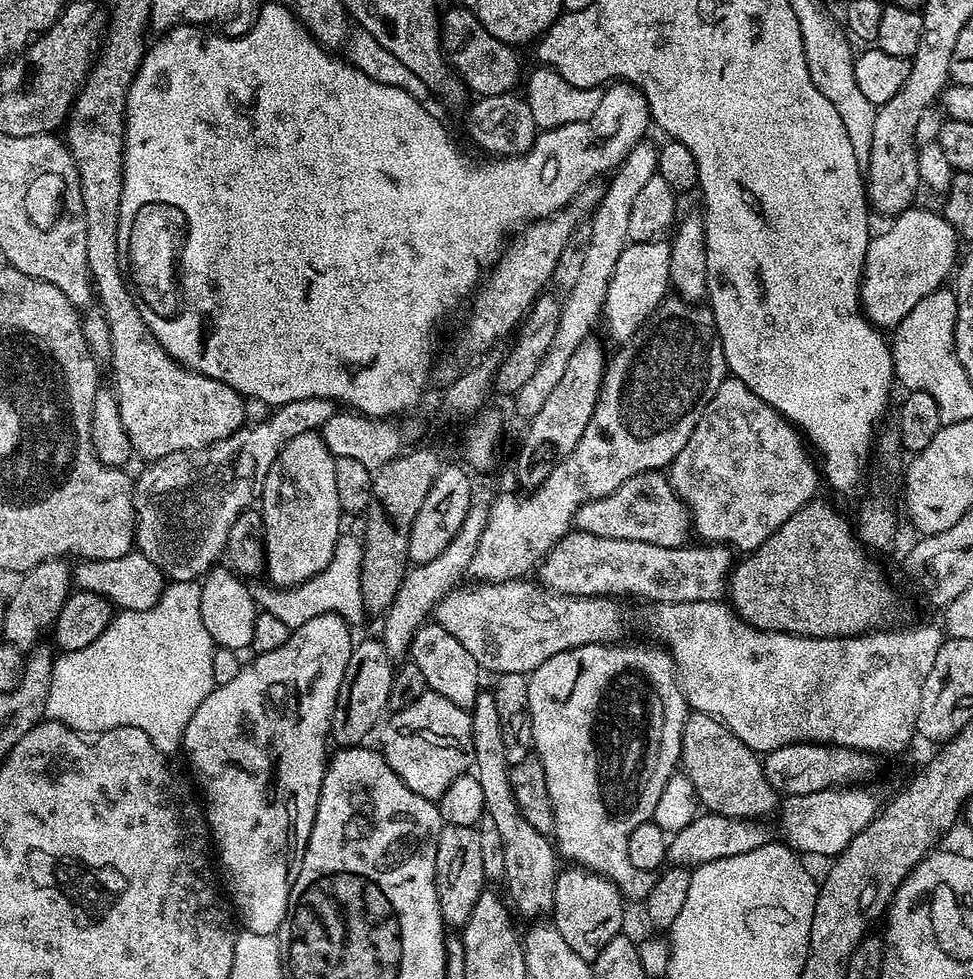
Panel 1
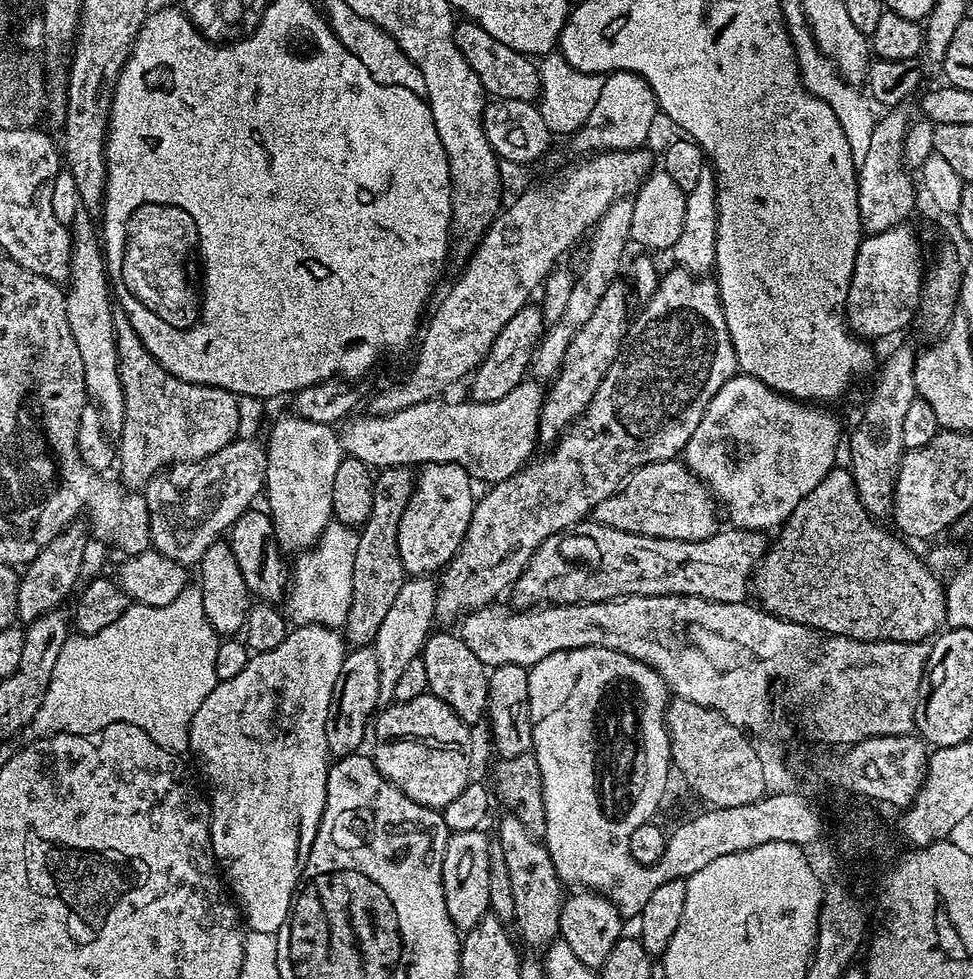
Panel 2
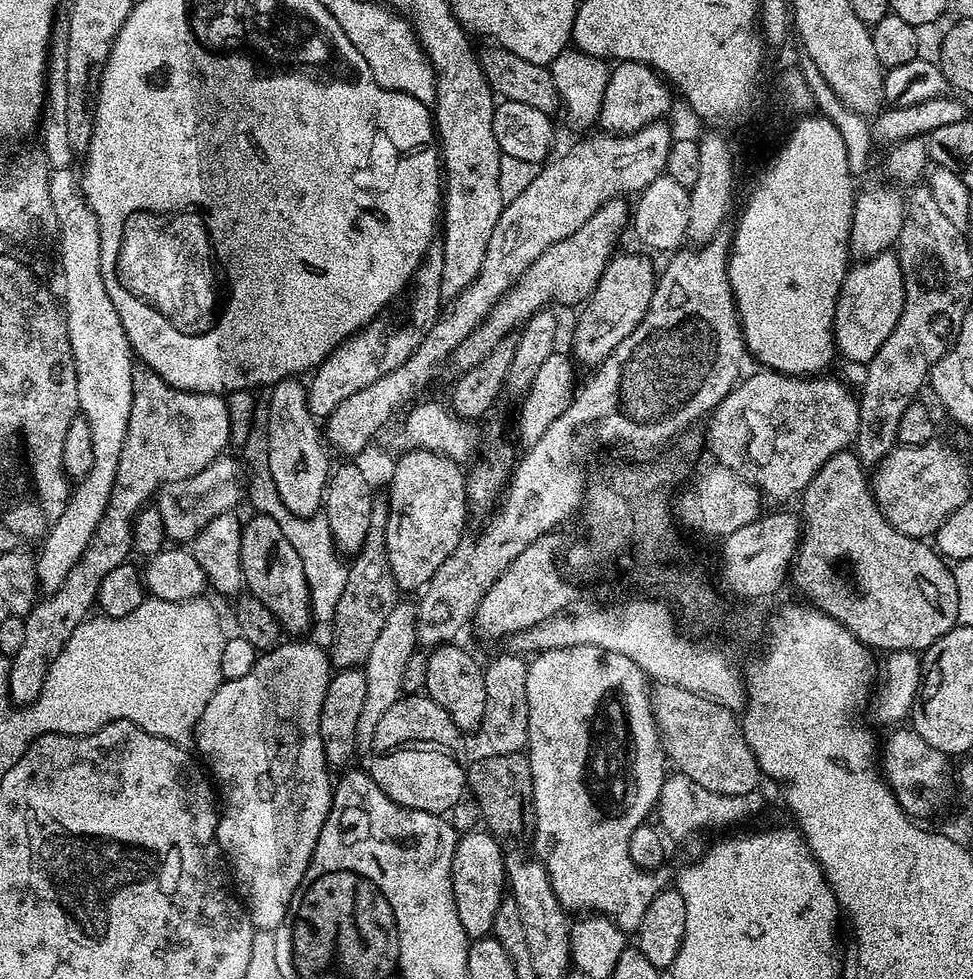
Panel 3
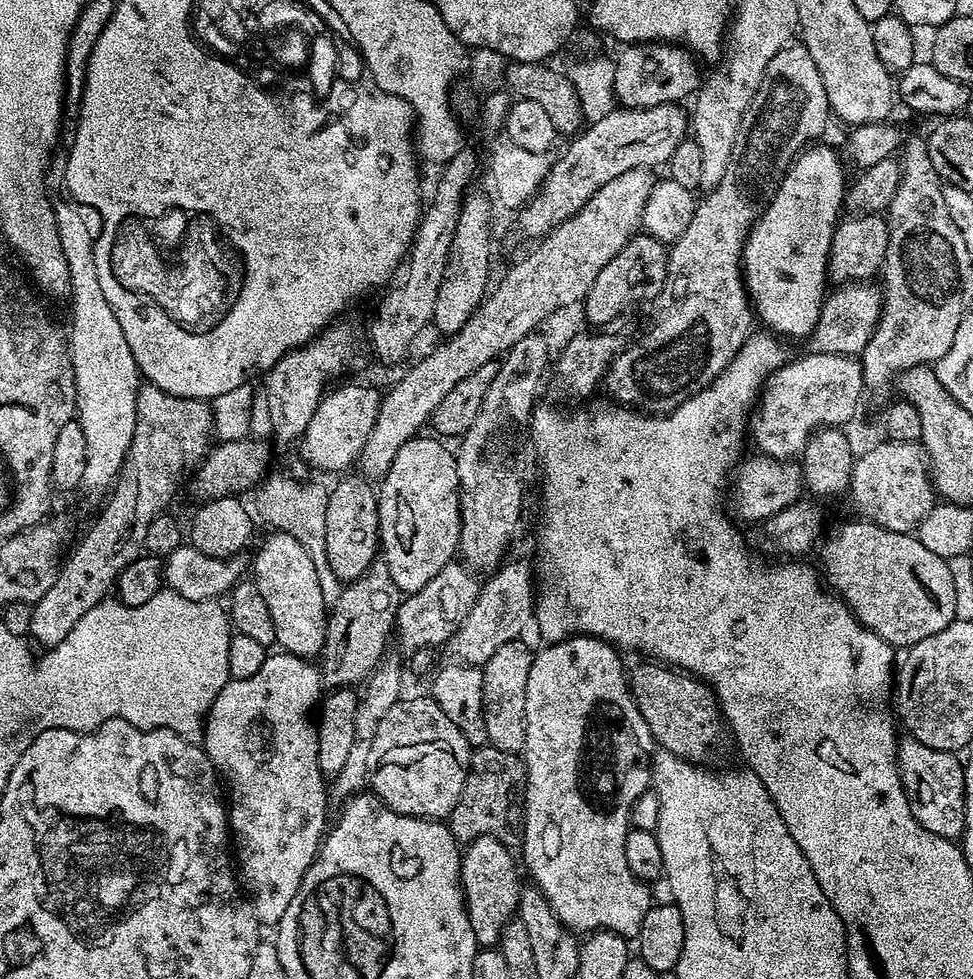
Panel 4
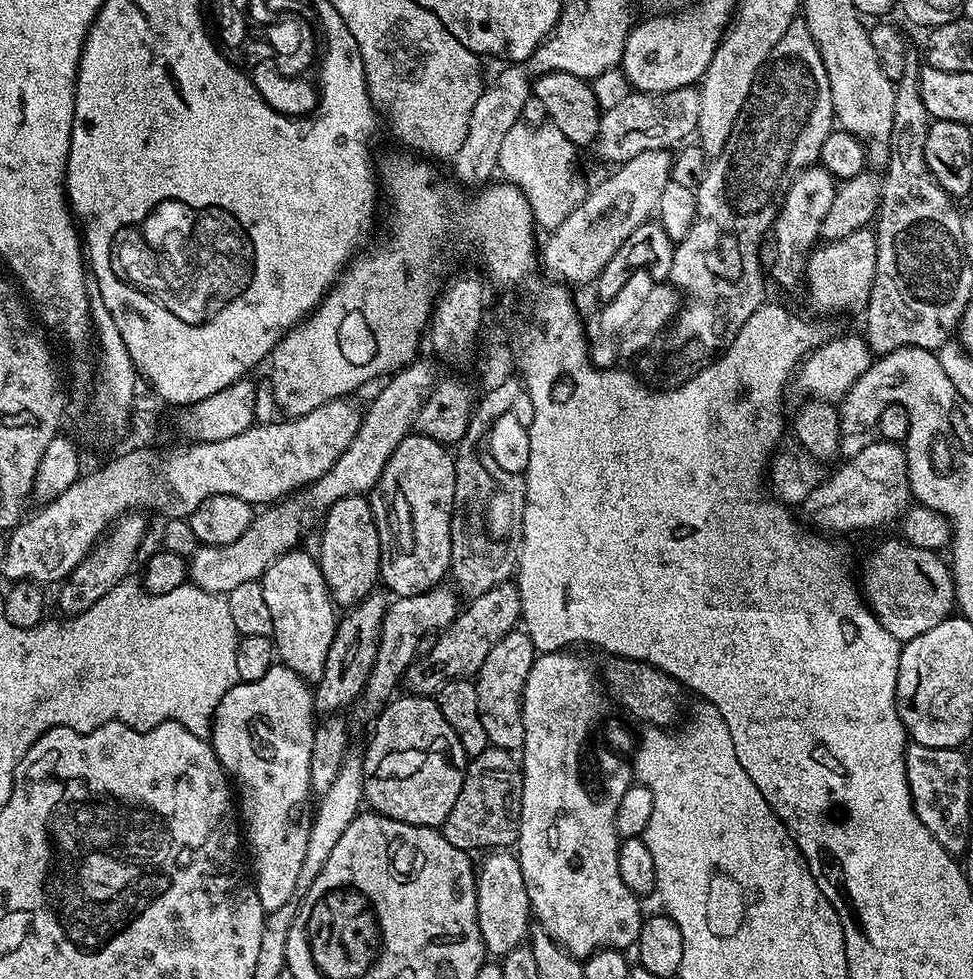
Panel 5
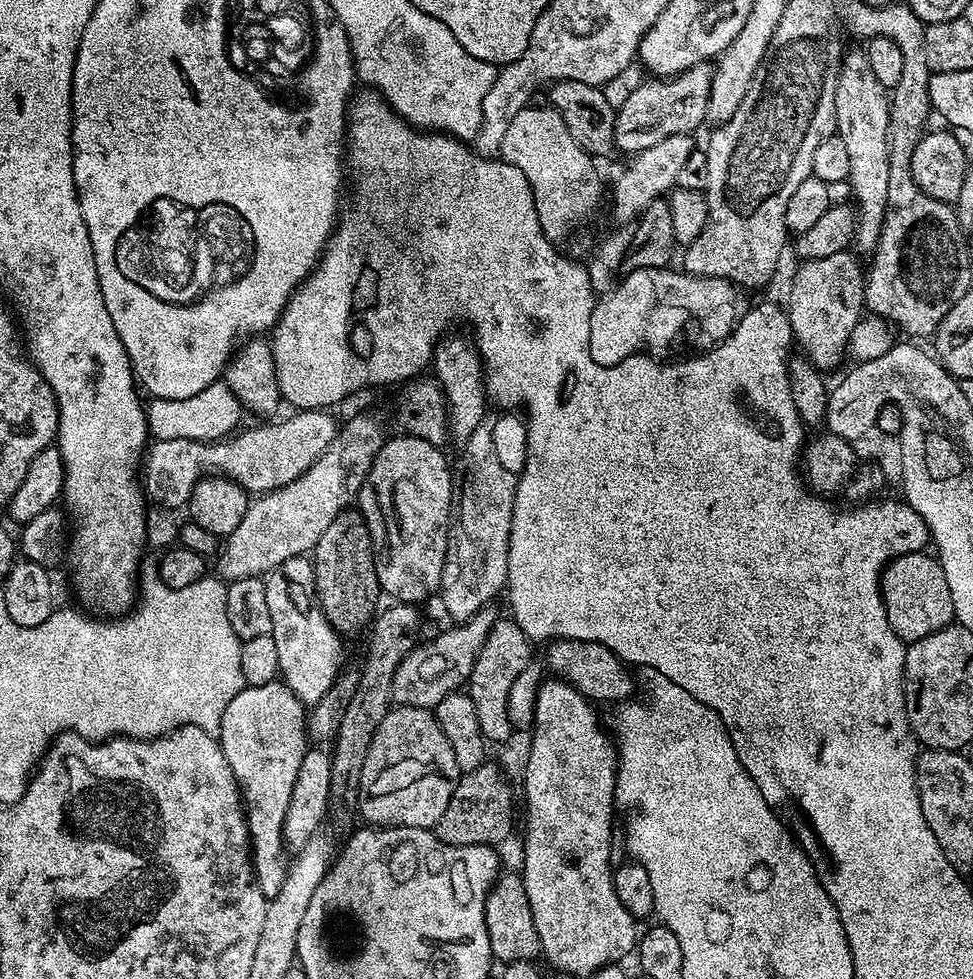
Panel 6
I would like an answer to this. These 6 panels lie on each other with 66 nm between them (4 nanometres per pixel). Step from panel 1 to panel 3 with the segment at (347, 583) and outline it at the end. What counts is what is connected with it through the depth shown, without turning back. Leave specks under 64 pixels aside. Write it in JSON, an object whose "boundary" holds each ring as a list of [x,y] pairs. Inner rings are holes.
{"boundary":[[[257,405],[248,440],[242,445],[240,452],[244,461],[248,479],[246,482],[246,498],[249,499],[257,515],[274,519],[286,535],[294,550],[302,560],[303,572],[306,574],[308,589],[311,592],[313,617],[319,622],[333,621],[336,606],[342,598],[348,580],[347,565],[343,565],[336,544],[333,542],[333,532],[329,520],[322,514],[313,517],[296,516],[285,506],[285,502],[277,492],[273,475],[270,474],[270,420],[269,410],[265,405]]]}

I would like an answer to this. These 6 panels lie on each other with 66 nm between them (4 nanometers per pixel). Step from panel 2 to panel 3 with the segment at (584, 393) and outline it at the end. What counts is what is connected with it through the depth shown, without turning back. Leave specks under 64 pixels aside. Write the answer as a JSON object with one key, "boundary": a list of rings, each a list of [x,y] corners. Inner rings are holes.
{"boundary":[[[615,255],[609,261],[608,267],[605,268],[603,274],[600,275],[600,281],[596,283],[596,289],[583,305],[582,311],[584,313],[581,314],[580,321],[576,324],[576,337],[572,340],[571,353],[577,361],[585,360],[586,363],[592,364],[591,366],[603,364],[605,358],[619,344],[626,342],[626,338],[630,338],[630,334],[634,334],[638,322],[642,322],[642,318],[647,314],[650,302],[654,298],[654,290],[658,279],[657,269],[652,269],[651,262],[644,256],[620,255]]]}

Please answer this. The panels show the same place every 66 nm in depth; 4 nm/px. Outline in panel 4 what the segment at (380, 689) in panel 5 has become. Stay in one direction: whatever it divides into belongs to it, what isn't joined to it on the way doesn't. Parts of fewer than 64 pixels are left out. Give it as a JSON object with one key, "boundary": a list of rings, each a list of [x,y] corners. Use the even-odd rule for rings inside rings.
{"boundary":[[[463,563],[447,564],[422,590],[409,593],[401,601],[396,611],[394,634],[396,640],[398,636],[398,644],[405,655],[426,646],[441,647],[459,633],[470,610],[476,605],[480,591],[480,585],[473,576]]]}

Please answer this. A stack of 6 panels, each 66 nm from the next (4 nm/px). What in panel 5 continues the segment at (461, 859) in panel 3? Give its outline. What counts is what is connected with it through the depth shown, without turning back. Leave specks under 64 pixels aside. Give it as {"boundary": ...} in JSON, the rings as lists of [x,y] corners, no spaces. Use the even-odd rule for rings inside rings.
{"boundary":[[[492,850],[484,857],[484,865],[479,865],[476,873],[476,905],[478,906],[478,930],[482,934],[485,953],[492,958],[502,958],[510,950],[521,947],[529,939],[530,927],[534,917],[530,898],[526,894],[526,882],[522,882],[522,866],[515,855],[508,850]]]}

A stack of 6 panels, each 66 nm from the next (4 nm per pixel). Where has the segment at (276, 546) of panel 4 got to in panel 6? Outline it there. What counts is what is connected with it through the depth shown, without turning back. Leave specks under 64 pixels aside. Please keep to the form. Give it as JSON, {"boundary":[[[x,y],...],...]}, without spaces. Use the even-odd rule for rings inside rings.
{"boundary":[[[304,556],[290,558],[266,583],[266,606],[270,606],[270,622],[274,646],[278,646],[278,666],[282,673],[283,683],[300,699],[301,704],[313,706],[322,701],[326,692],[334,687],[339,679],[344,664],[344,648],[340,645],[341,633],[330,626],[320,609],[320,600],[316,596],[316,570],[311,563],[307,564]]]}

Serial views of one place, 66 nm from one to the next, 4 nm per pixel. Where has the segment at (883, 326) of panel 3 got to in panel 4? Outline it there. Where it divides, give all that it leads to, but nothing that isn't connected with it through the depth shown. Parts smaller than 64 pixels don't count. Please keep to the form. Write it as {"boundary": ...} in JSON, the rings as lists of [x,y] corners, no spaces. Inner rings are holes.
{"boundary":[[[849,282],[837,287],[837,292],[825,299],[820,321],[812,335],[807,337],[807,347],[814,352],[837,354],[860,354],[864,351],[875,334],[884,308],[884,293],[874,285],[872,282]]]}

